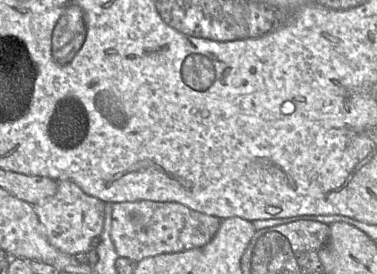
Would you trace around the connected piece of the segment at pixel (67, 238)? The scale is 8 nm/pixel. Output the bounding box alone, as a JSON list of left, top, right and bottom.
[32,182,105,256]

